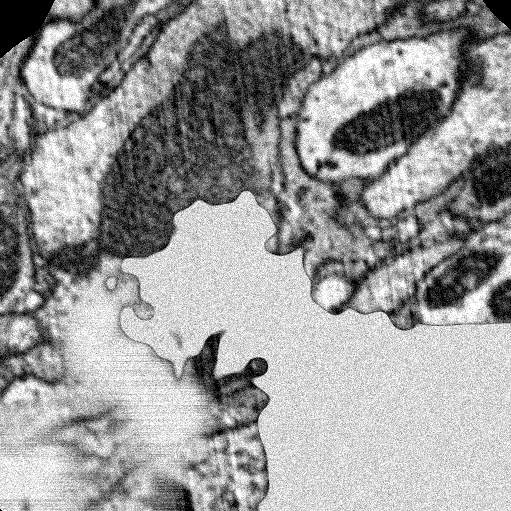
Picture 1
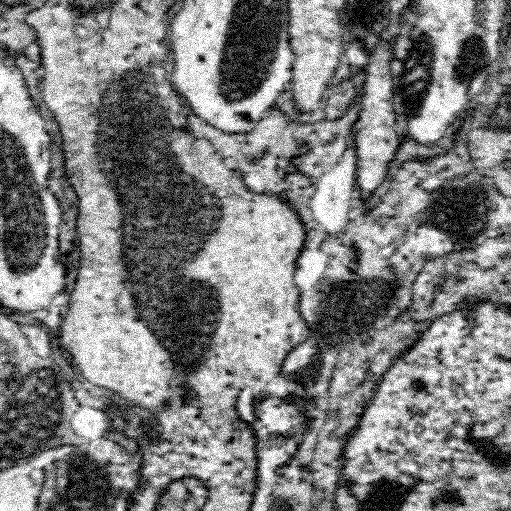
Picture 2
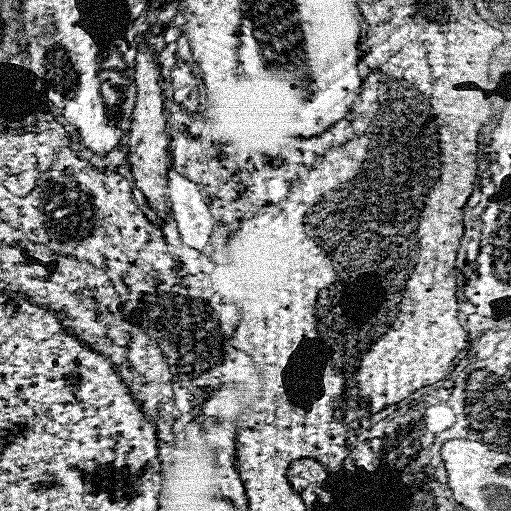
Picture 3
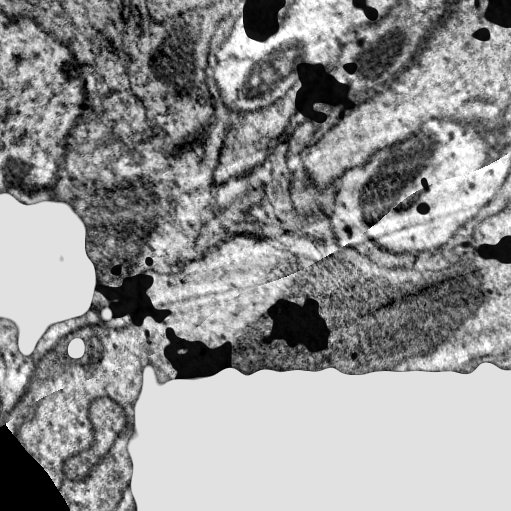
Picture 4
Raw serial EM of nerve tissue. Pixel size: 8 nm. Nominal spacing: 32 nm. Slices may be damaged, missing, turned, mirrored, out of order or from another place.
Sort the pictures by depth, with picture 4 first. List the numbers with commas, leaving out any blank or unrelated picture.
4, 1, 3, 2

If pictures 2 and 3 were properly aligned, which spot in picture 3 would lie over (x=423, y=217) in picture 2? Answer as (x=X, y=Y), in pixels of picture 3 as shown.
(x=106, y=226)

